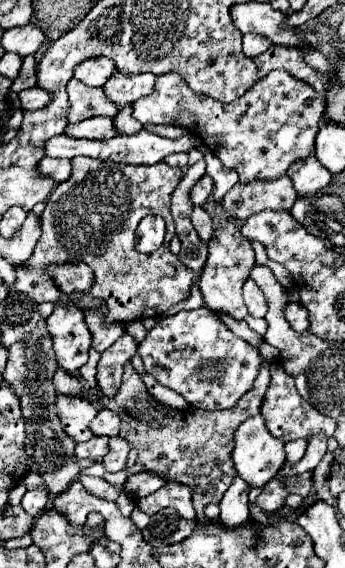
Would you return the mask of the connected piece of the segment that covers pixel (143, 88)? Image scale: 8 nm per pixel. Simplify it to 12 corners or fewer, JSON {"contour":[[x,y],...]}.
{"contour":[[116,72],[106,94],[126,106],[154,92],[154,74]]}

